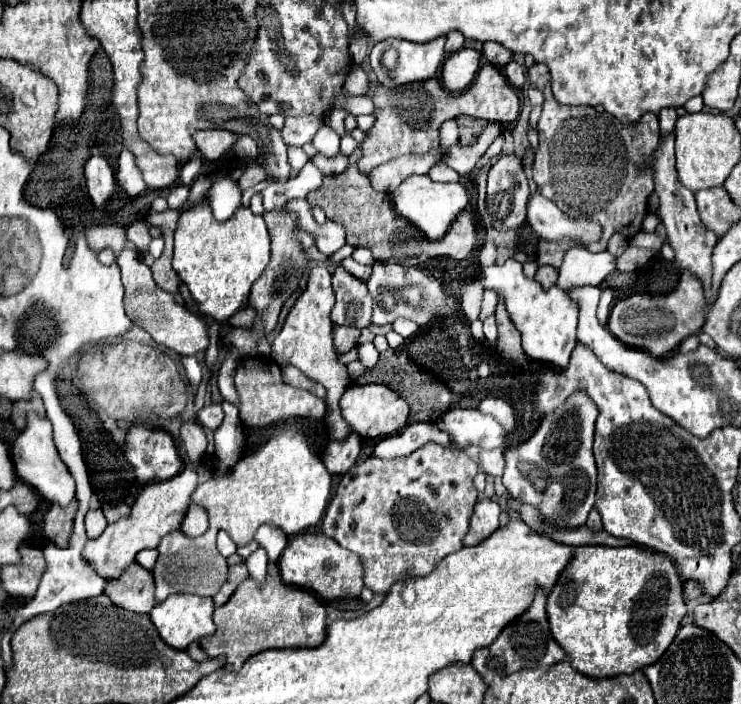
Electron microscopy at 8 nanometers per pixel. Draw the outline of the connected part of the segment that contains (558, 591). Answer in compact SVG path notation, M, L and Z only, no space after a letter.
M582 545L572 549L572 559L558 575L558 581L552 587L546 603L552 635L566 651L572 667L590 677L610 677L634 673L654 663L670 647L680 621L686 615L682 581L672 559L644 545Z

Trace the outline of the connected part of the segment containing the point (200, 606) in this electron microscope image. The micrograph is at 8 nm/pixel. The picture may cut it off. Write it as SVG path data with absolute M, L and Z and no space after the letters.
M170 595L166 601L158 603L150 611L150 619L154 627L158 629L164 643L168 643L174 649L186 649L192 641L198 641L202 637L210 637L216 631L216 625L212 621L214 613L214 601L212 597L200 597L200 595Z

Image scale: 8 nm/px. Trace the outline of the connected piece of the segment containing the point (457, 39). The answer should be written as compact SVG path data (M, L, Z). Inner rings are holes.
M450 31L446 37L448 37L448 41L446 41L446 51L448 51L448 53L454 53L454 51L462 49L462 45L464 45L464 35L462 35L460 31Z

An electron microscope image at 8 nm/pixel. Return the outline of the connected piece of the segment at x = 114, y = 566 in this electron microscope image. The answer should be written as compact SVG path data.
M186 467L170 479L150 481L148 485L144 485L144 489L136 497L130 517L120 519L114 525L108 525L100 537L90 539L86 543L84 547L86 559L90 559L90 563L98 567L98 573L106 579L116 579L118 575L122 575L122 571L136 559L140 551L156 549L162 535L182 525L182 519L190 503L190 495L194 493L196 485L198 485L198 475L194 467Z

